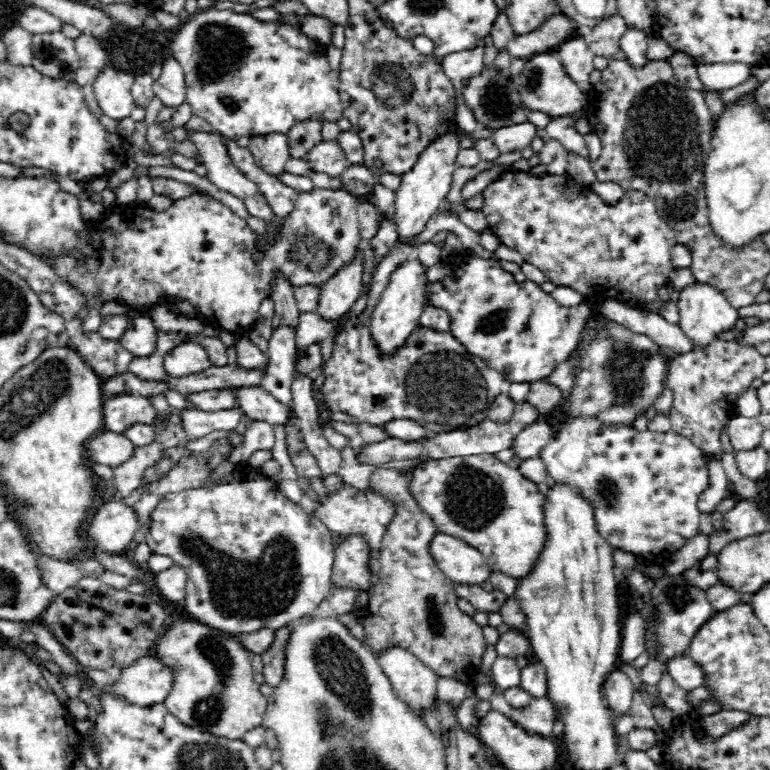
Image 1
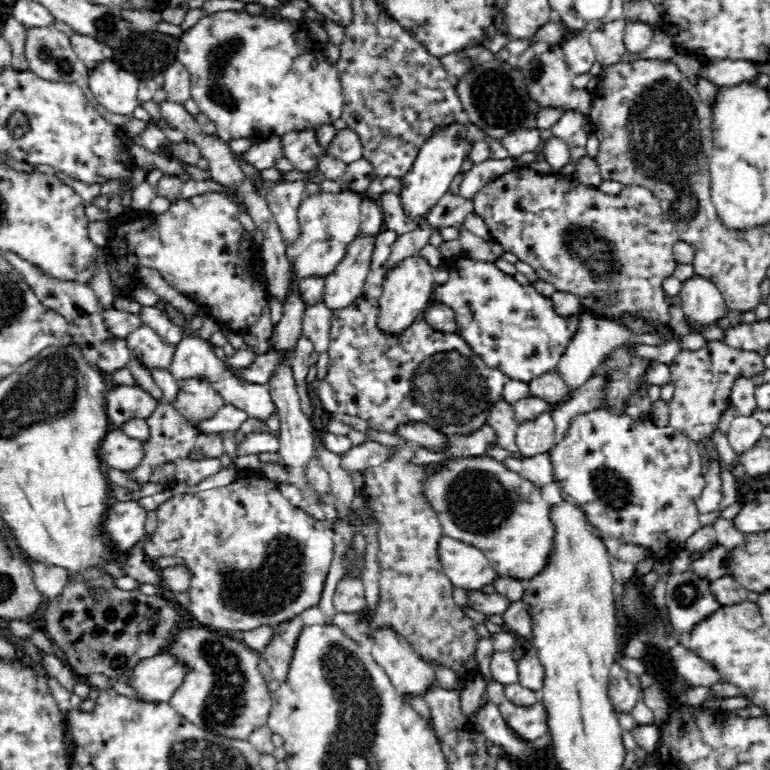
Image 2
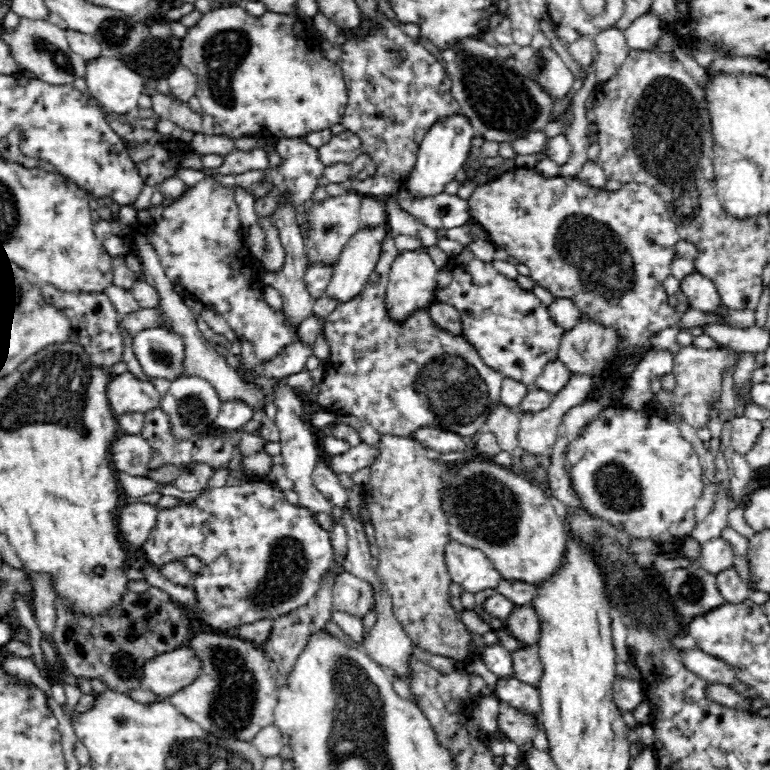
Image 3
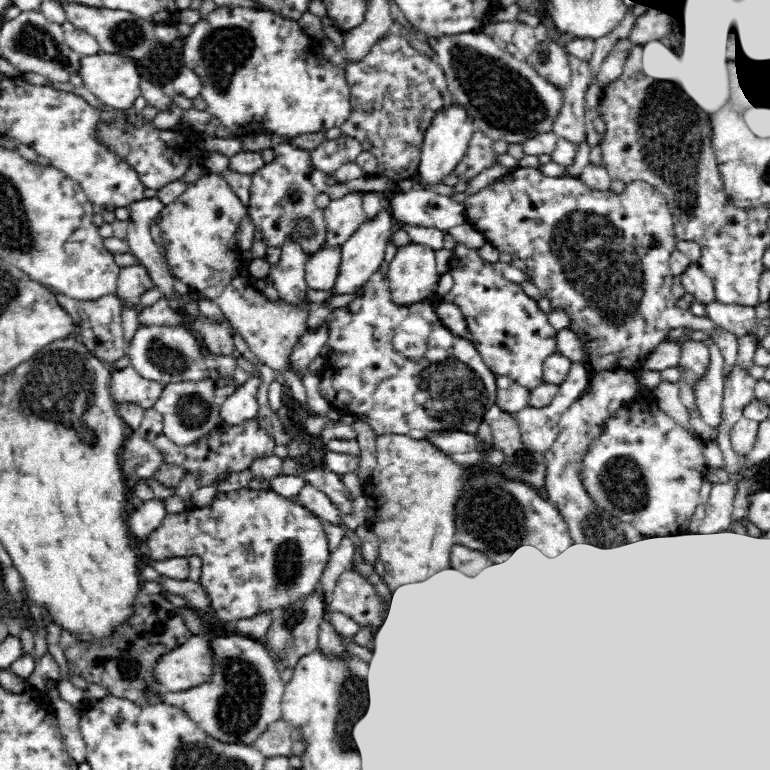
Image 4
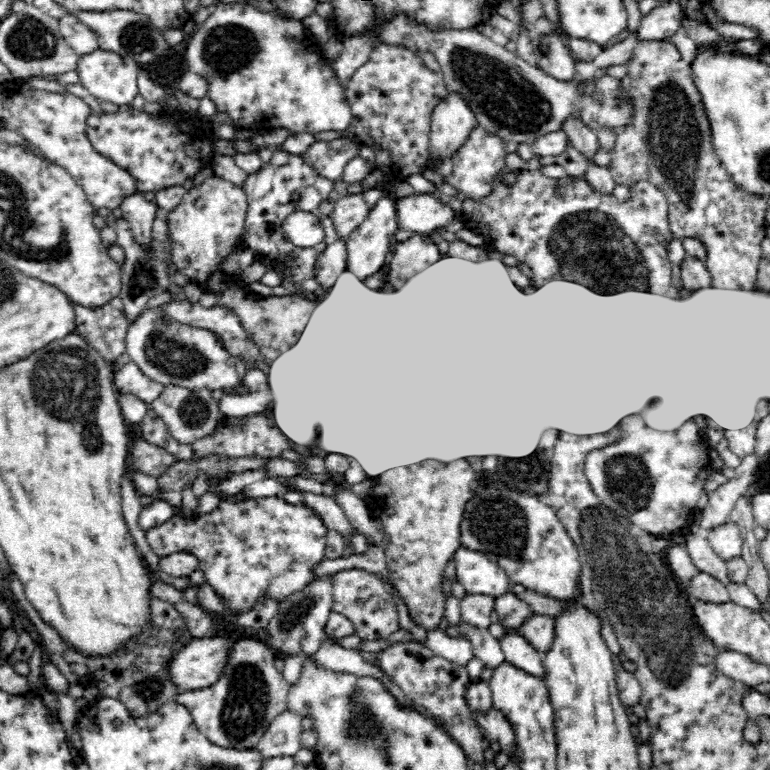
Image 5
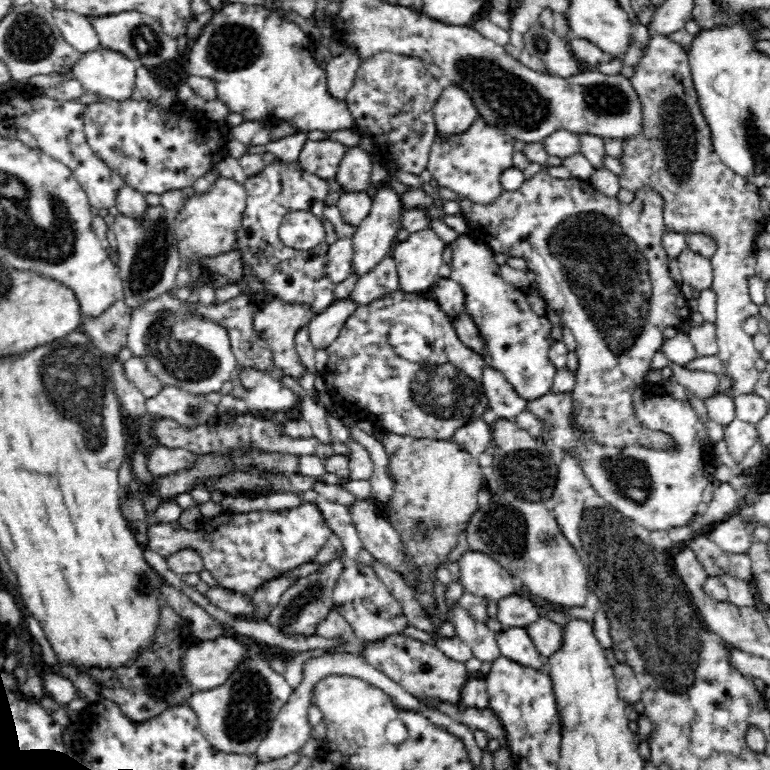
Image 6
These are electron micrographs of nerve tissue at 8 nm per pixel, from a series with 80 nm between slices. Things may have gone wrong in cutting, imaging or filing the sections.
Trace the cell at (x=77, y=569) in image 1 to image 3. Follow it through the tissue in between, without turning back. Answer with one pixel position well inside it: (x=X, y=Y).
(x=44, y=585)

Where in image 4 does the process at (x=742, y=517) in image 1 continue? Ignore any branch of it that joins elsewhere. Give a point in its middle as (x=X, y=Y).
(x=768, y=510)

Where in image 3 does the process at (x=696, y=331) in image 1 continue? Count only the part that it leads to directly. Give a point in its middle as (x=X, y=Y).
(x=700, y=290)

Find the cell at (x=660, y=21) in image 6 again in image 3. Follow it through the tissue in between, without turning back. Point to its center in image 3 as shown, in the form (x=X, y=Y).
(x=643, y=33)

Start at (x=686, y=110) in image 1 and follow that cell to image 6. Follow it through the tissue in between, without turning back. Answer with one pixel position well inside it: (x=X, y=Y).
(x=674, y=153)

